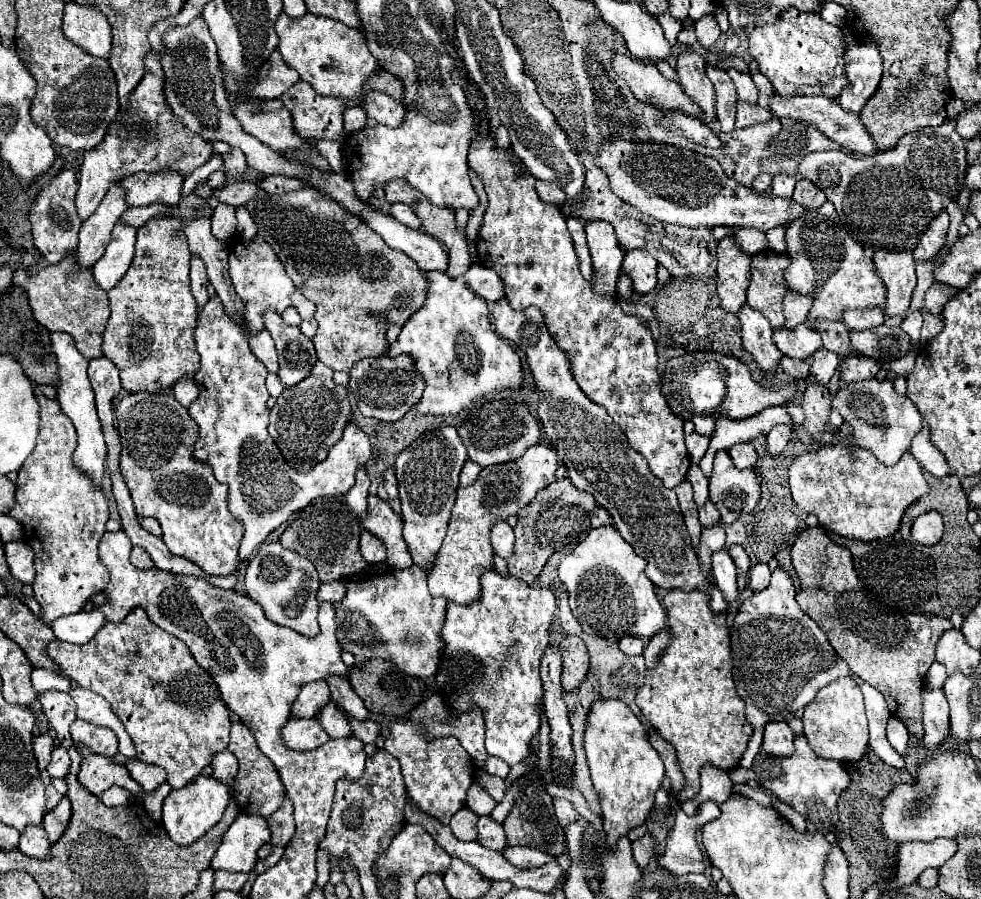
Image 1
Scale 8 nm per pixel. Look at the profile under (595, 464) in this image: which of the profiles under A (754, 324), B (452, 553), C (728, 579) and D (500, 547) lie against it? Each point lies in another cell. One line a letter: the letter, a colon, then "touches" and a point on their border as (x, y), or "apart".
A: apart
B: touches (556, 453)
C: touches (721, 591)
D: apart

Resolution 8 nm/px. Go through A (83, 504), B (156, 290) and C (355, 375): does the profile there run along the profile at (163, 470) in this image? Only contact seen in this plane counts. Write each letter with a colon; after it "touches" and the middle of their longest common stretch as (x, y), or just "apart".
A: apart
B: touches (150, 392)
C: apart

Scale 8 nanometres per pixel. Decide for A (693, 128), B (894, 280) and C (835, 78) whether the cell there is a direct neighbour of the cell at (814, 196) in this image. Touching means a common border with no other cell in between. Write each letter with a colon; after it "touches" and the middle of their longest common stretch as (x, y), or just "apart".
A: apart
B: touches (817, 187)
C: apart

